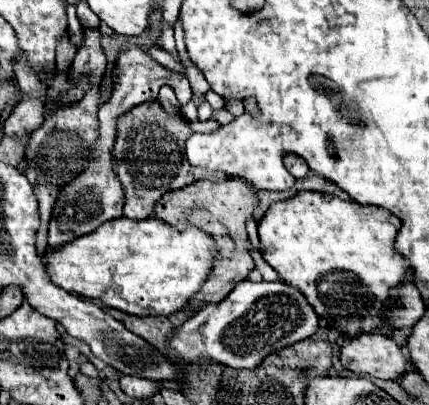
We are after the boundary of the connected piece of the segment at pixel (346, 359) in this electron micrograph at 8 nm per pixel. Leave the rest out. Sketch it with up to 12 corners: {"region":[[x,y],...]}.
{"region":[[381,334],[345,338],[339,360],[355,374],[397,380],[405,352]]}

